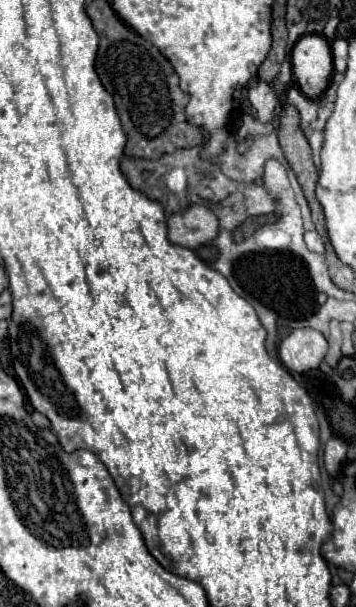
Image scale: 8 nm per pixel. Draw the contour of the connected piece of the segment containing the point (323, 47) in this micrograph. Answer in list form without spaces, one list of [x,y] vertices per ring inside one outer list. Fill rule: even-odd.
[[[321,35],[301,37],[293,49],[293,73],[301,91],[317,99],[329,85],[333,73],[333,57],[329,43]]]

